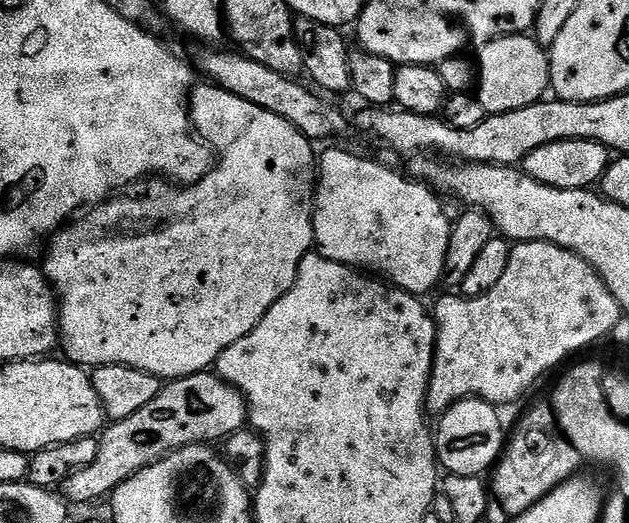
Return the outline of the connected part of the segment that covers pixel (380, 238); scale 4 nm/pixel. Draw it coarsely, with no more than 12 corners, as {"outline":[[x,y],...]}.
{"outline":[[321,155],[314,244],[415,296],[452,219],[421,180]]}

